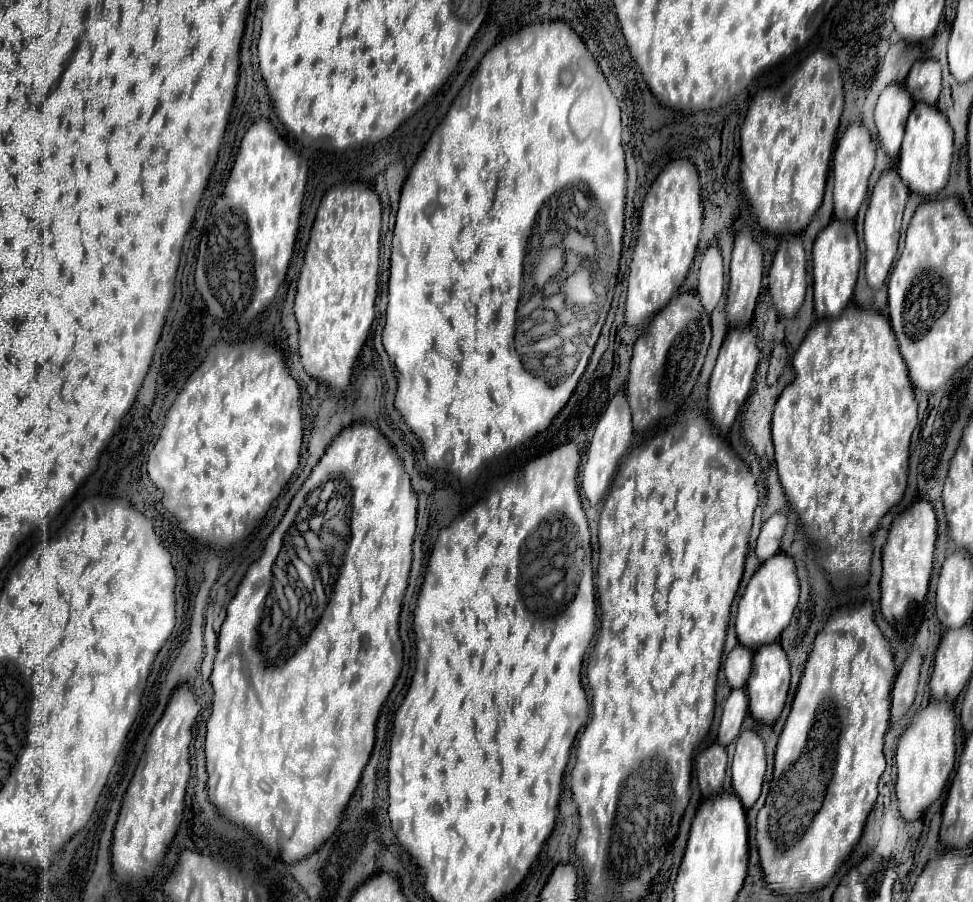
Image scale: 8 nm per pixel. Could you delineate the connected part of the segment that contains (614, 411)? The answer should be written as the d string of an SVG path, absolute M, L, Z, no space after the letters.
M619 390L617 394L613 394L613 398L609 400L605 412L601 414L601 418L595 424L595 434L591 438L591 444L587 448L587 464L583 466L583 482L581 488L587 496L587 500L597 506L603 496L607 494L611 480L619 468L619 460L627 454L627 448L631 444L633 438L633 426L631 426L631 410L627 404L625 394Z

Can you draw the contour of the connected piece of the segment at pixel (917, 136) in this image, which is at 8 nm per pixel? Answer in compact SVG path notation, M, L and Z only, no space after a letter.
M915 102L907 120L905 138L897 164L901 180L907 184L911 192L937 194L947 184L951 156L953 156L953 130L945 114L941 114L935 106L929 106L925 102Z

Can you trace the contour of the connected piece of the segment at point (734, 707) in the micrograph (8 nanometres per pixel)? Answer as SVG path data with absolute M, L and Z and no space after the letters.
M745 688L731 690L729 698L723 704L723 716L721 716L721 726L719 726L719 734L717 734L717 740L721 746L727 746L739 734L745 714L747 714Z

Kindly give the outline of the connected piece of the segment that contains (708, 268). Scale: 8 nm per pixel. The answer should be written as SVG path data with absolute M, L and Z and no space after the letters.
M709 246L699 268L699 286L697 294L701 296L701 304L711 314L717 306L719 298L723 296L725 276L723 276L723 258L717 246Z

